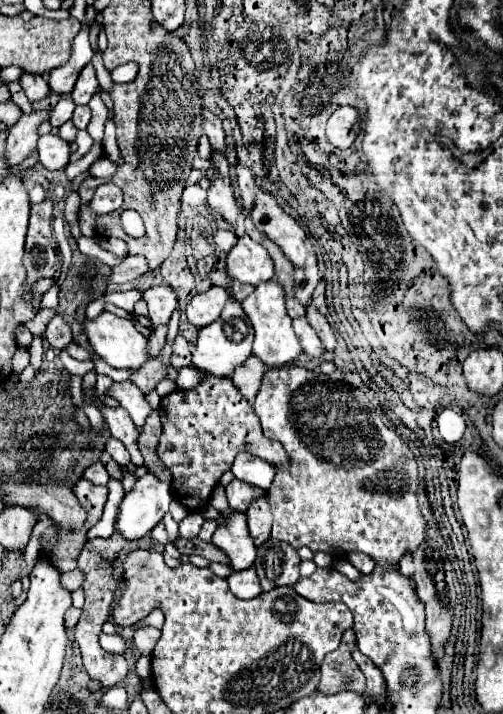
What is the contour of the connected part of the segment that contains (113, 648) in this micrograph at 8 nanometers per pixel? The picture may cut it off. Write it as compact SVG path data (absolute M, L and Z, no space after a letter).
M101 634L101 636L99 636L99 642L101 642L101 646L103 646L107 652L125 654L125 650L127 650L127 646L125 646L125 640L123 640L119 634L113 634L113 636Z

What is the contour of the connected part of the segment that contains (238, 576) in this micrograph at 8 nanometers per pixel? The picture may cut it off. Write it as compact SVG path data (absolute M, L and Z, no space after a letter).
M253 568L233 572L227 580L229 580L231 592L237 598L245 598L247 600L247 598L255 598L255 596L259 596L263 592L261 584L259 584L259 578L257 578L257 574L255 574Z

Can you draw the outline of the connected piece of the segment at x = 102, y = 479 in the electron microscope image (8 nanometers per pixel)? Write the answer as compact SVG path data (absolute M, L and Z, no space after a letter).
M95 462L95 464L91 464L89 468L85 468L83 478L89 480L89 482L93 482L93 484L97 484L97 486L105 486L105 484L109 482L107 470L105 470L105 466L103 466L101 462Z

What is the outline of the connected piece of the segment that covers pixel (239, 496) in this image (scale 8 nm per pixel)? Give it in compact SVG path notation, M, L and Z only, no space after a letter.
M231 480L227 486L225 486L225 492L227 492L227 500L229 500L229 508L233 510L241 510L245 512L251 504L253 498L261 496L261 488L255 488L251 484L245 484L241 480Z

